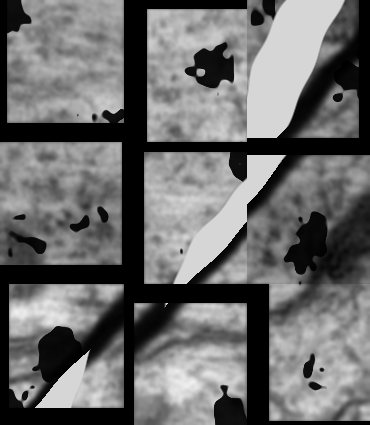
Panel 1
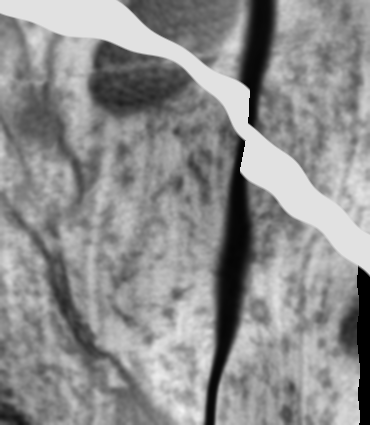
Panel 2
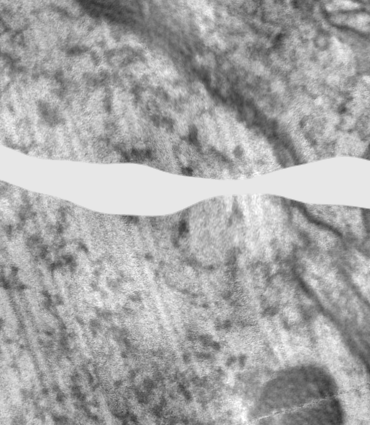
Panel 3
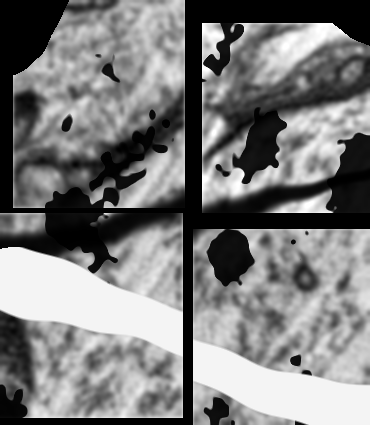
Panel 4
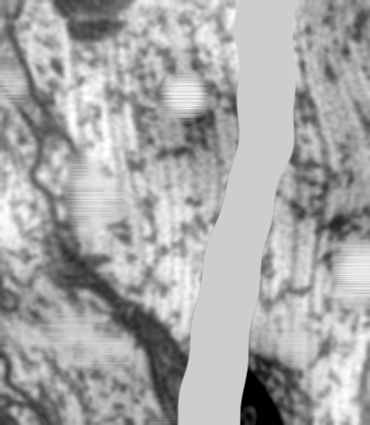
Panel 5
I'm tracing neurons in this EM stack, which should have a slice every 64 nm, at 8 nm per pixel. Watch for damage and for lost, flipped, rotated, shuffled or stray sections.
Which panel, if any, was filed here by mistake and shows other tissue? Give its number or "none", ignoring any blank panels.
none

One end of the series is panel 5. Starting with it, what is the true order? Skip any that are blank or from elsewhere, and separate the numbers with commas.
5, 1, 3, 2, 4

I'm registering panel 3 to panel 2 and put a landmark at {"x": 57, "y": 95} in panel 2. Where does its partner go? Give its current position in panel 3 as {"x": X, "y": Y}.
{"x": 359, "y": 370}

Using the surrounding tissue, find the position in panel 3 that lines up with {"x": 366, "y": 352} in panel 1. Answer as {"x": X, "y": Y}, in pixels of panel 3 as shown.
{"x": 273, "y": 24}

